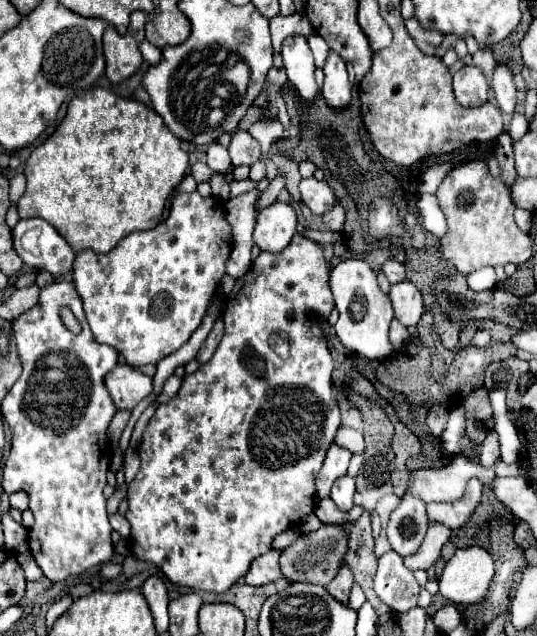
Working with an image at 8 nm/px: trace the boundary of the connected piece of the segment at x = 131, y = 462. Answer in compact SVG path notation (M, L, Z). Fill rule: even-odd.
M128 448L124 457L124 475L126 483L130 483L136 473L140 469L140 457L138 457L138 452L132 448Z

